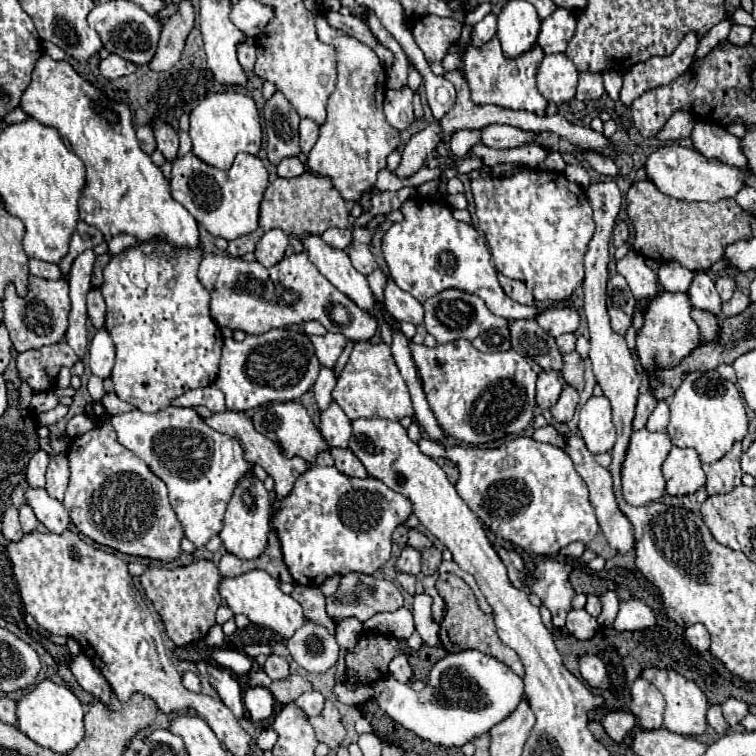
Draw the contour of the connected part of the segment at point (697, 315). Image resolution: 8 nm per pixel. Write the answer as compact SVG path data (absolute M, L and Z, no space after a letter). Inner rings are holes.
M692 309L692 317L698 321L698 327L700 327L700 333L702 333L702 341L700 343L706 343L706 341L716 341L718 339L718 319L716 317L710 317L710 313L702 313L700 309Z

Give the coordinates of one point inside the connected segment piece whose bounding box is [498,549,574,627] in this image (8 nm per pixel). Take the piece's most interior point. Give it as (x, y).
(548, 579)

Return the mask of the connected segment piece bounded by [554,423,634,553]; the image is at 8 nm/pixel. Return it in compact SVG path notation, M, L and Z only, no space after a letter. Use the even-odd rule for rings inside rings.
M554 423L554 427L558 429L558 433L564 437L564 451L568 453L568 457L572 459L574 463L574 469L578 471L578 475L584 479L584 483L588 485L588 491L590 491L590 501L596 509L596 517L598 517L598 523L606 535L606 541L612 549L616 551L630 551L634 547L634 535L632 535L632 525L630 521L620 513L618 505L616 505L616 499L614 499L614 491L612 491L612 477L610 477L610 471L600 467L596 461L594 461L594 455L586 449L582 437L578 433L572 433L570 427L566 423Z

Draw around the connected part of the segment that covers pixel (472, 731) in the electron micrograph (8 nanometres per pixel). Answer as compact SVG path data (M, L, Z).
M460 651L446 655L432 667L430 681L422 691L414 691L390 675L374 681L372 691L382 711L418 737L436 745L462 747L476 735L490 731L518 707L524 695L524 683L498 659L480 651Z

